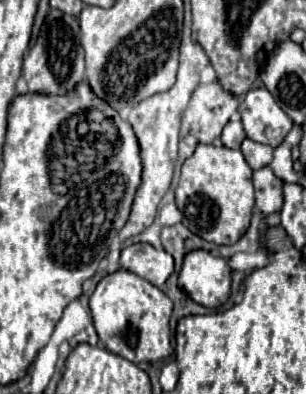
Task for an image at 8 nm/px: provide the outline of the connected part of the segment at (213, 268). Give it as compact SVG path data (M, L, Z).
M192 250L186 254L182 270L178 274L178 286L198 304L206 308L220 308L230 298L230 286L232 286L232 270L228 266L228 260L222 256L212 256L206 250Z

